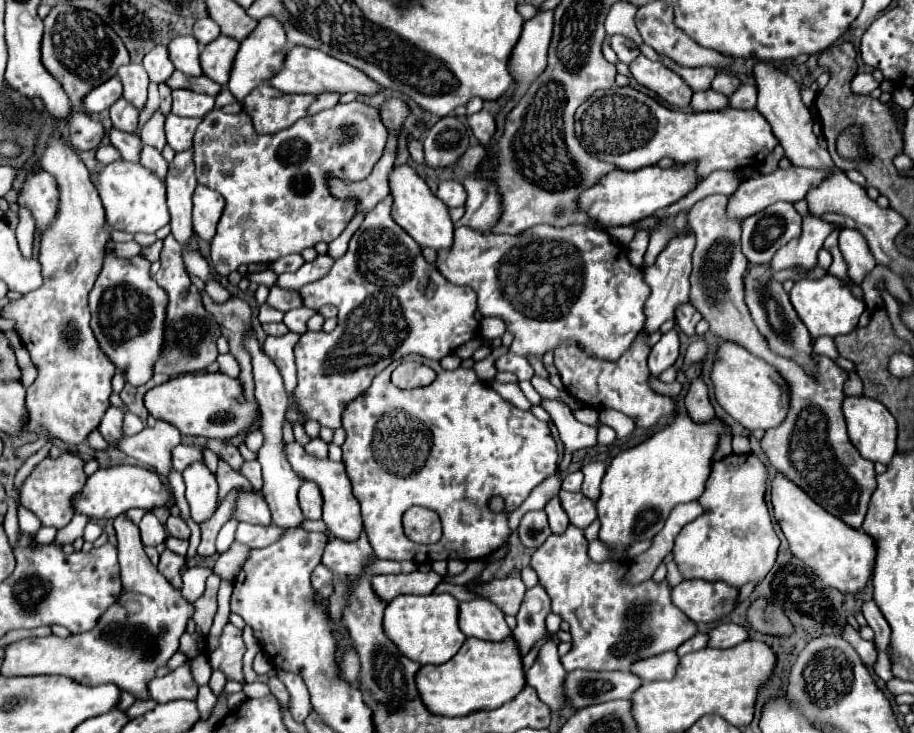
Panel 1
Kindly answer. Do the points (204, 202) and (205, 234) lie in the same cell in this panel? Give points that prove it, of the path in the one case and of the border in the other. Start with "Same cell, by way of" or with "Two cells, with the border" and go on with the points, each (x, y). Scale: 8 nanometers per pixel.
Same cell, by way of (196, 217)

